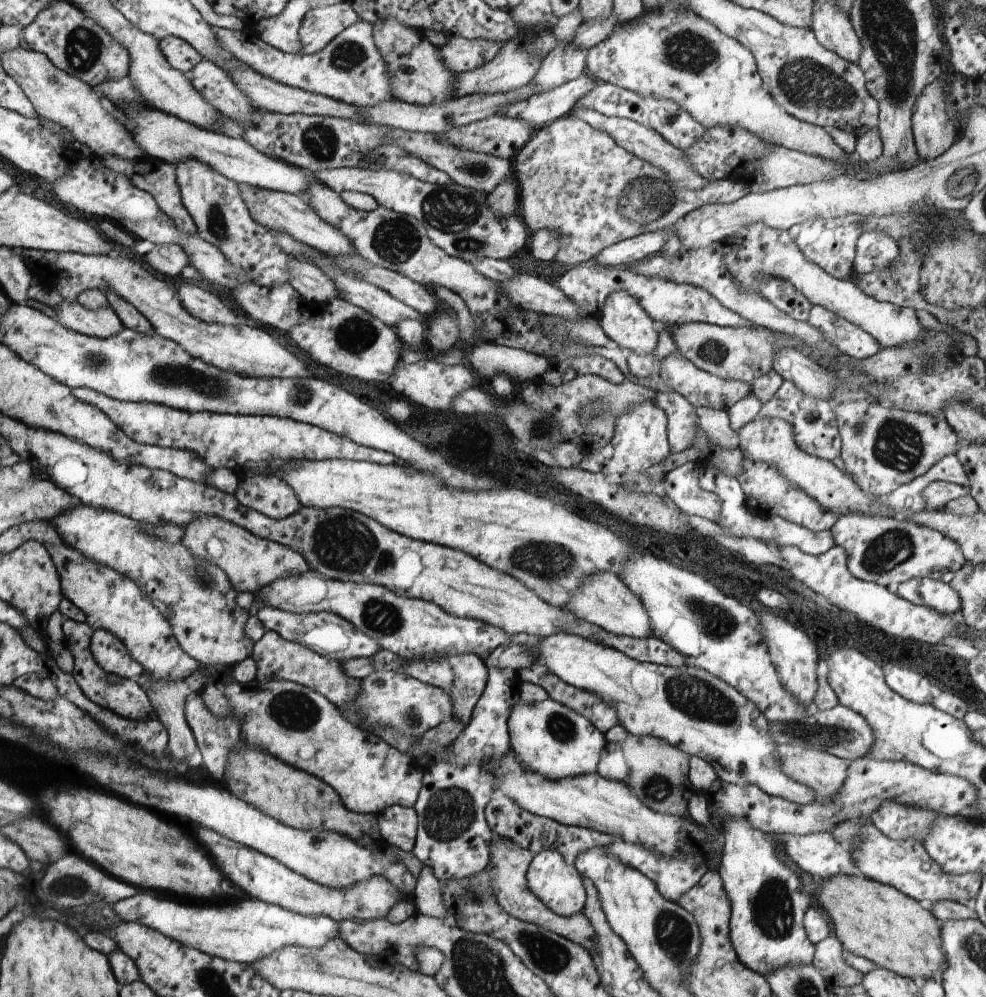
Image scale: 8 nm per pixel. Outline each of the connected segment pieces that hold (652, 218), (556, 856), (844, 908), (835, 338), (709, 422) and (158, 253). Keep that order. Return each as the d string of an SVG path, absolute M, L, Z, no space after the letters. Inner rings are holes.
M567 114L535 130L528 142L518 150L515 158L515 182L519 185L520 214L527 223L529 236L544 229L558 234L558 253L554 260L576 265L595 262L596 256L623 240L658 232L675 226L679 219L706 204L732 203L751 192L748 184L736 180L718 179L706 188L692 190L677 185L661 168L634 156L609 133L592 128L587 121Z
M552 849L543 850L533 855L530 870L527 871L528 888L535 893L552 912L558 916L576 916L583 912L587 902L587 889L583 875L573 864L568 864L559 852Z
M838 874L824 878L819 881L819 887L813 896L818 898L824 912L833 921L843 950L915 981L920 977L925 980L940 979L940 974L946 968L940 938L942 924L927 905L862 874Z
M811 305L807 321L818 328L826 336L826 340L834 344L843 355L852 359L866 359L881 349L880 344L868 332L820 305Z
M697 408L699 426L714 446L730 450L739 448L740 436L731 427L730 413L722 409Z
M164 244L164 246L154 246L154 250L146 253L145 262L148 268L153 268L156 272L160 272L162 276L178 276L190 265L190 258L184 248L176 246L176 244Z

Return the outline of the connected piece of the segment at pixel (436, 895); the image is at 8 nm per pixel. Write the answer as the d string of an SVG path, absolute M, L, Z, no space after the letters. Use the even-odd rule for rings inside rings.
M423 866L411 898L416 912L424 916L444 918L450 911L450 905L444 904L442 882L430 866Z

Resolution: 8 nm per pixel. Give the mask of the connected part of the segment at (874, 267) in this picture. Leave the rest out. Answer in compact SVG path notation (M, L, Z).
M872 230L863 232L856 242L856 258L853 262L854 276L880 272L888 268L899 255L899 246L890 234Z

